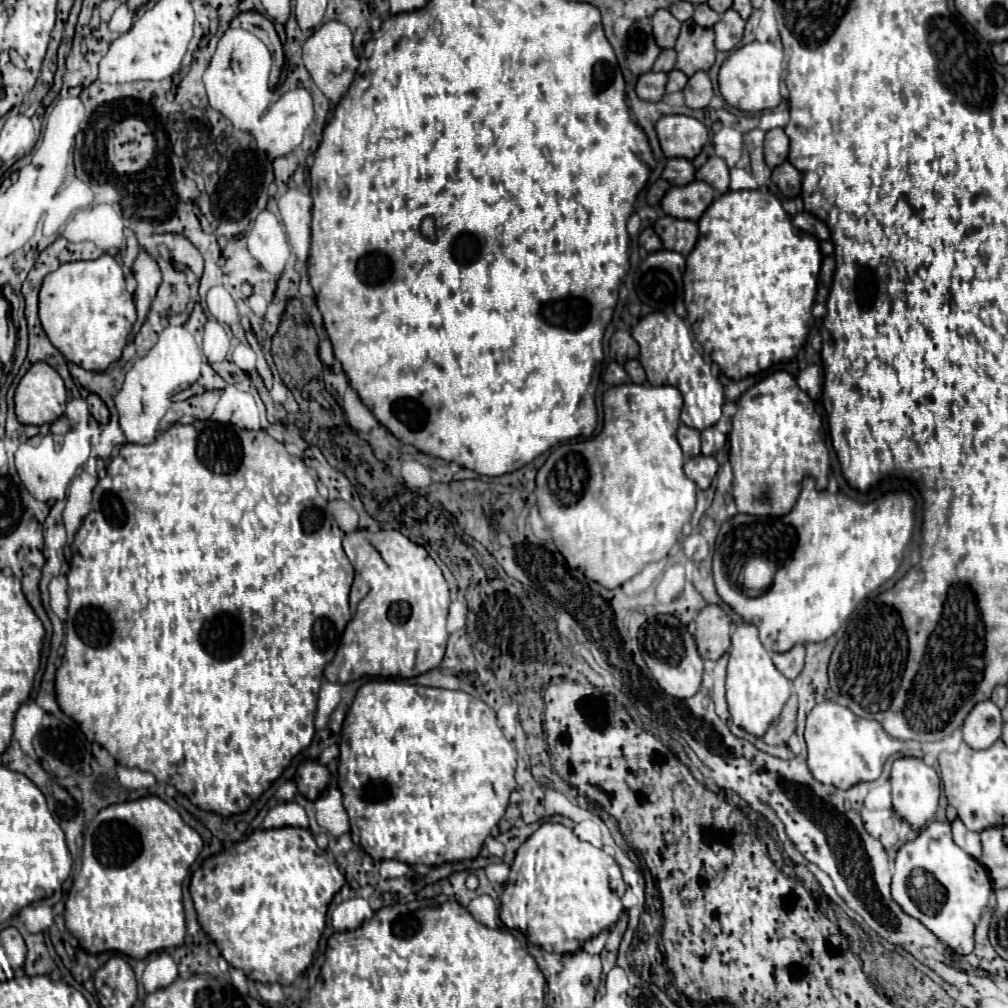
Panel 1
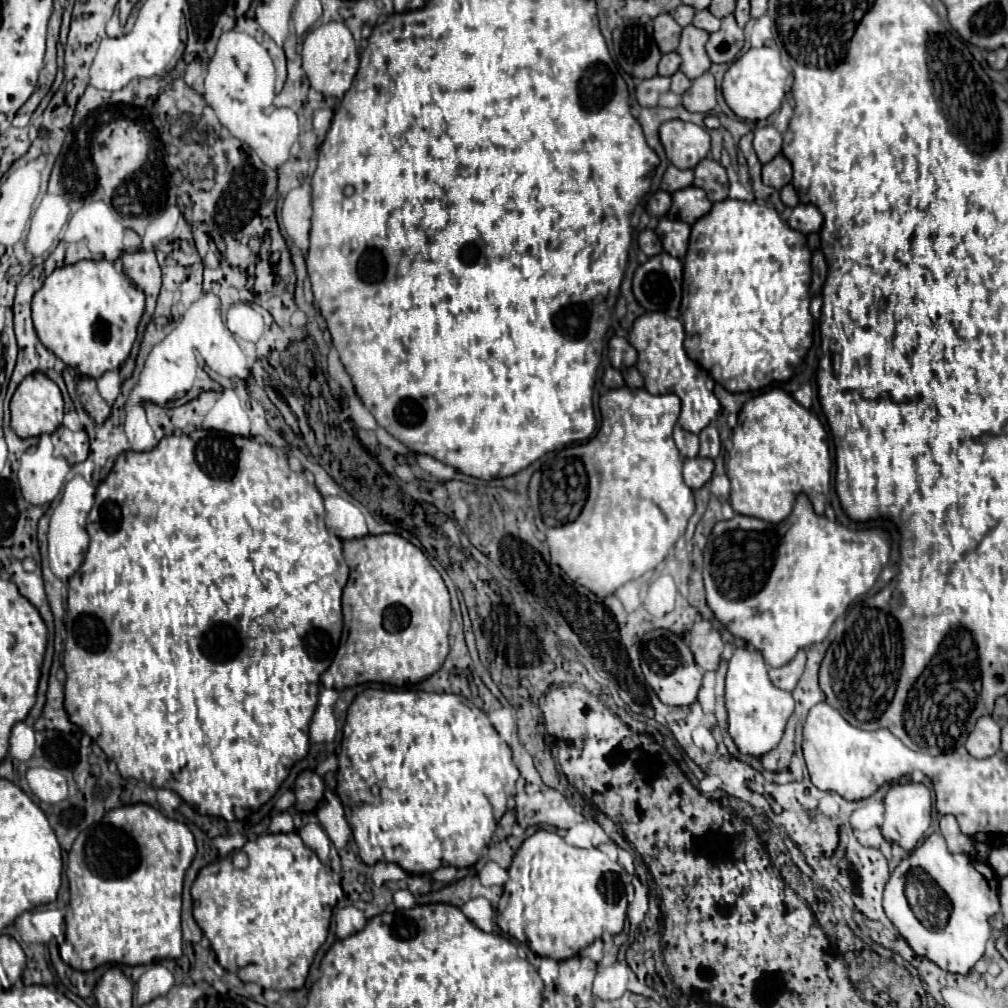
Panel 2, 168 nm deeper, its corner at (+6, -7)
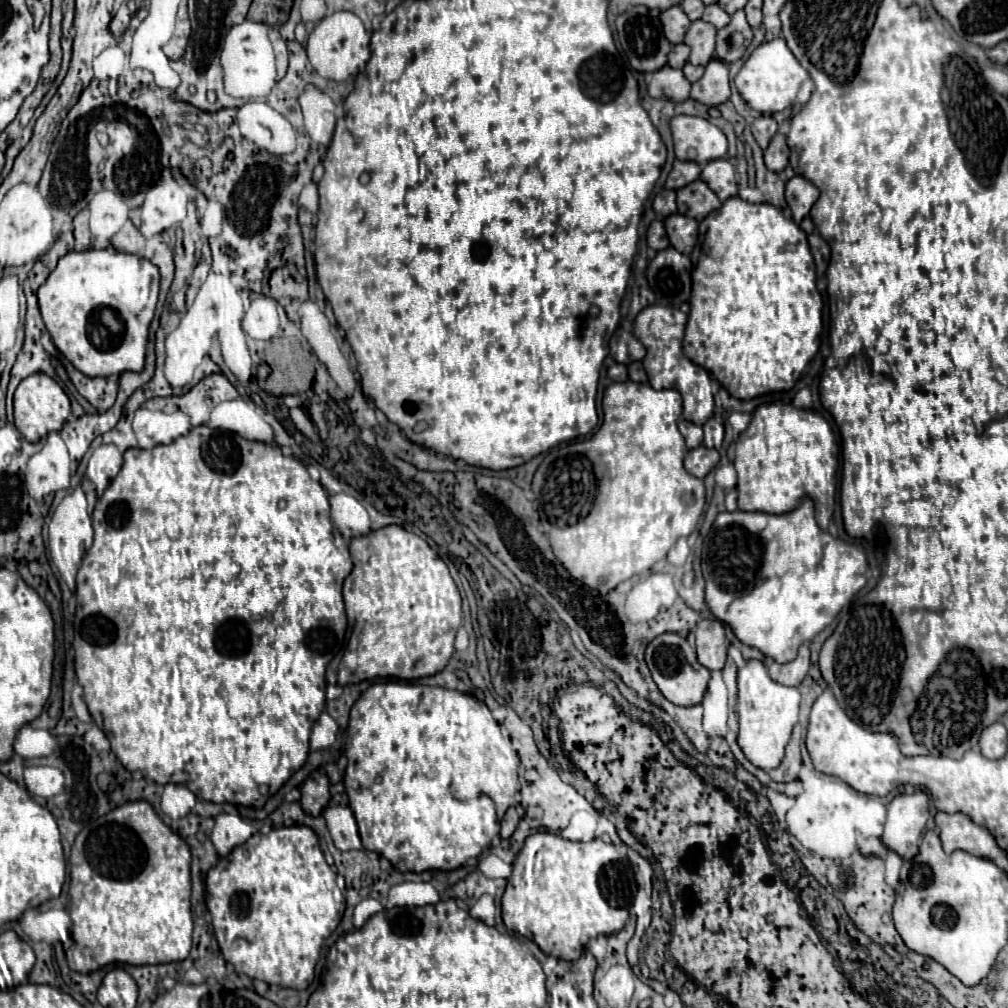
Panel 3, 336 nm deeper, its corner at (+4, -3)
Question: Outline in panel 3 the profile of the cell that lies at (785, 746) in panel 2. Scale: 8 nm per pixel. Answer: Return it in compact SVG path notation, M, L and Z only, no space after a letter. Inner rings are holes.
M795 726L793 736L785 748L785 756L781 760L781 764L773 770L769 770L769 776L775 782L791 782L797 778L799 768L801 768L801 752L799 752L799 744L801 744L801 726Z

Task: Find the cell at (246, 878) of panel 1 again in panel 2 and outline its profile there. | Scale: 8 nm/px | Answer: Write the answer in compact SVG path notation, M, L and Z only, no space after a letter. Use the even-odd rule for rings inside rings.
M297 832L259 836L257 840L247 842L243 850L249 856L249 866L245 870L233 868L231 858L227 856L205 866L197 874L197 880L191 888L193 916L203 934L209 938L211 948L225 970L235 972L243 982L255 982L261 988L271 988L277 992L299 990L307 980L315 952L329 934L333 908L344 896L343 889L332 874L327 874L317 854L303 844ZM251 964L267 964L269 970L249 970Z

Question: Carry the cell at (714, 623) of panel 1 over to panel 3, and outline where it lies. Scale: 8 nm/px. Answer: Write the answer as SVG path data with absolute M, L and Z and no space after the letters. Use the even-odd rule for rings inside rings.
M701 620L695 628L697 660L709 670L721 670L727 658L725 628L719 620Z

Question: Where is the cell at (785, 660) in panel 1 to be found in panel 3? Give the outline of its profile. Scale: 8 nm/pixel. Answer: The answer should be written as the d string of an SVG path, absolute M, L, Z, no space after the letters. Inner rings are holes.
M803 644L793 662L787 662L787 664L773 662L769 666L769 676L779 684L799 686L801 680L807 676L807 670L809 670L809 646Z

